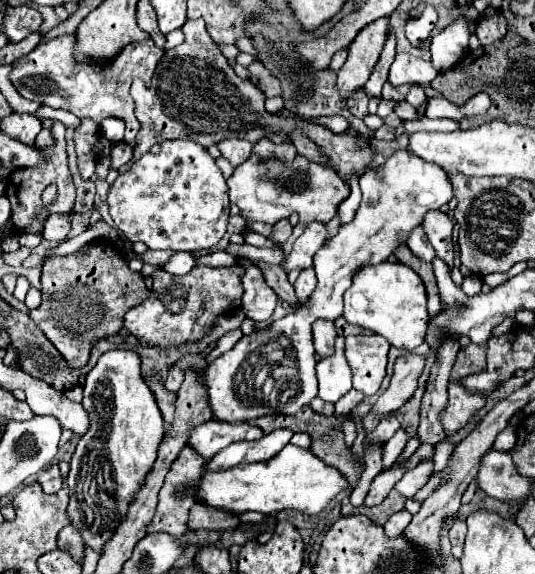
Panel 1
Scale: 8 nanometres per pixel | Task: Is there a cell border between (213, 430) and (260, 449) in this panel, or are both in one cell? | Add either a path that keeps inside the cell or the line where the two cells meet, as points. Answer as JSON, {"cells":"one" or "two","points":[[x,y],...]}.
{"cells":"two","points":[[206,461],[211,460],[215,454],[224,450],[233,442],[261,440],[264,434]]}

